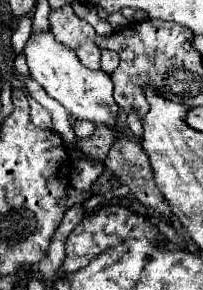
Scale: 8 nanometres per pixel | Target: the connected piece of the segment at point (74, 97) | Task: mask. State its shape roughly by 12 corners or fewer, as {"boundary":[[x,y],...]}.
{"boundary":[[51,32],[23,52],[33,80],[77,120],[119,132],[103,70],[85,68]]}

